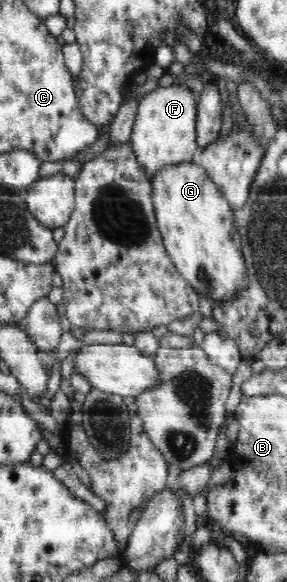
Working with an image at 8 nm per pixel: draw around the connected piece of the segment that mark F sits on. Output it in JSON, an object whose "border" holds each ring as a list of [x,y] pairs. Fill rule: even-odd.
{"border":[[[183,84],[157,86],[140,99],[129,141],[139,164],[143,166],[150,180],[165,166],[193,159],[194,153],[199,150],[195,128],[197,111],[195,95]]]}

